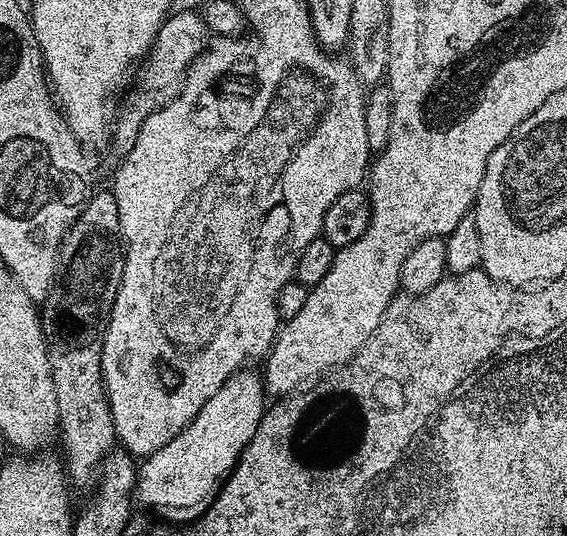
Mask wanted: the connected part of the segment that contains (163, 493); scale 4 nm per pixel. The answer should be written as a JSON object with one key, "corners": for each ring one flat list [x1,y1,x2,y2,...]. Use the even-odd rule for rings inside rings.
{"corners":[[243,370,230,376,228,382,204,402,200,414,196,414,185,430,137,465,137,503,158,512,179,512,190,517,209,505,216,489,233,472,248,442,252,442,268,411,263,377,250,371]]}

